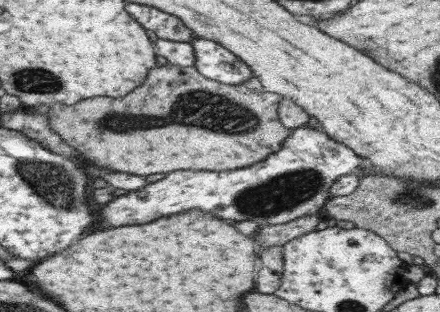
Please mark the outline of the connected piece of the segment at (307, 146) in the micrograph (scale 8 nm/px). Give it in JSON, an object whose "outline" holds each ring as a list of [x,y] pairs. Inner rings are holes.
{"outline":[[[305,123],[291,129],[279,150],[262,162],[216,172],[170,172],[154,184],[112,198],[100,208],[98,220],[104,228],[116,228],[134,222],[146,224],[160,216],[198,208],[218,218],[238,222],[250,220],[260,226],[285,224],[304,216],[322,215],[323,205],[330,197],[327,191],[330,185],[340,176],[356,173],[361,167],[361,159],[347,146],[328,138],[319,127],[308,127]]]}

